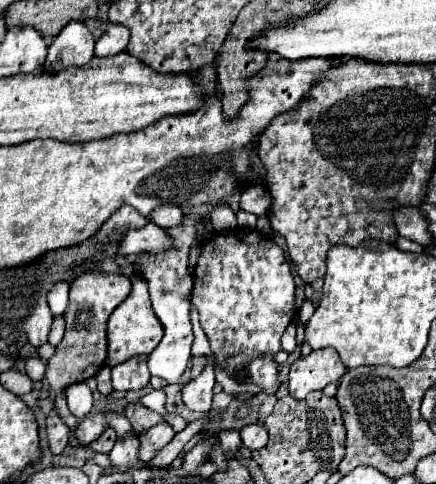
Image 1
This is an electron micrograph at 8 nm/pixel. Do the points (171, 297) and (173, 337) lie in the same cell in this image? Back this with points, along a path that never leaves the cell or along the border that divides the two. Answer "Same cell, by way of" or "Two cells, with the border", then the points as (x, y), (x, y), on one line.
Same cell, by way of (171, 317)

